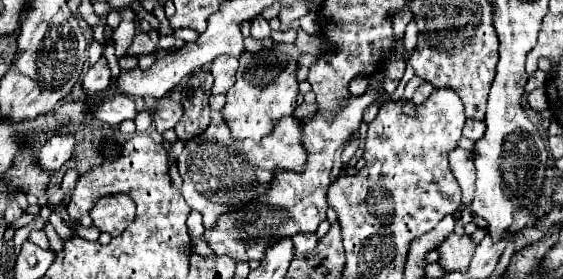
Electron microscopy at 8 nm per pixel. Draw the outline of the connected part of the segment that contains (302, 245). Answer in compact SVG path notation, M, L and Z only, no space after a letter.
M295 234L293 238L293 248L295 248L295 254L303 254L303 252L309 252L317 246L317 236L315 234Z

